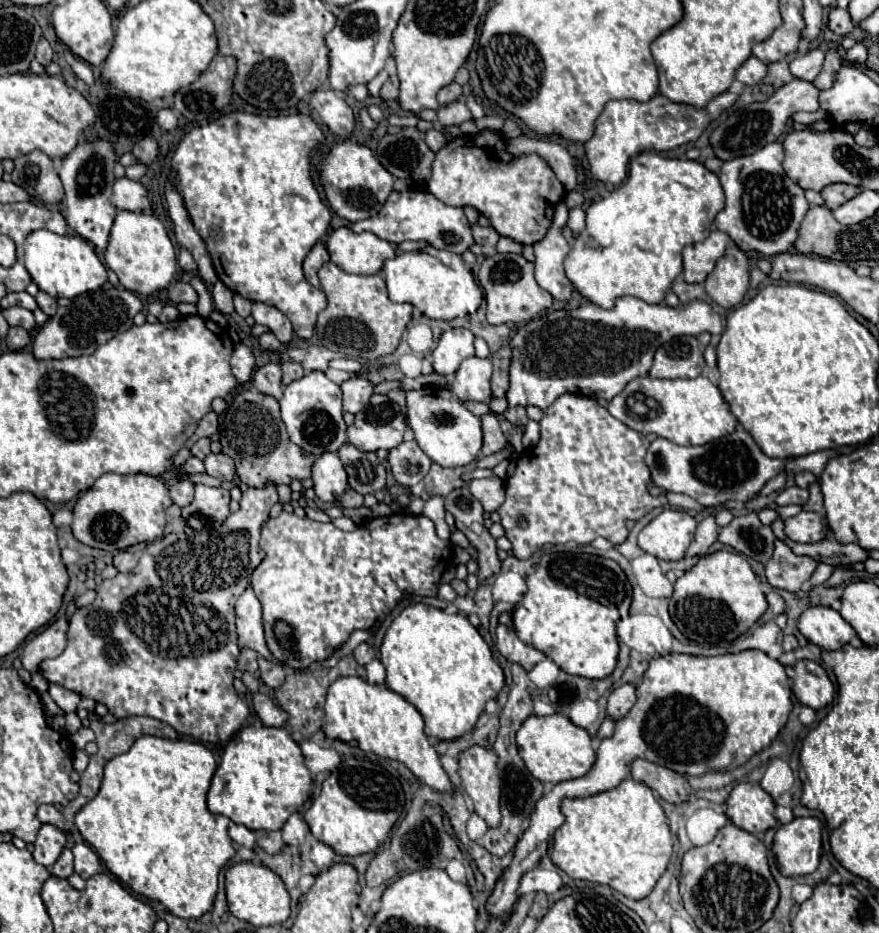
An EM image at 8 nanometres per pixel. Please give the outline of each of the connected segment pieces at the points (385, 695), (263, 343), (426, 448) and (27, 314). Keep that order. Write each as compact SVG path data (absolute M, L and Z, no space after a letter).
M359 676L337 678L327 690L323 730L329 738L343 740L359 746L365 752L403 762L423 784L439 792L453 790L453 784L439 762L439 754L423 732L423 718L419 710L385 684L371 684Z
M265 332L265 334L261 334L261 336L259 336L259 346L261 346L263 350L273 352L273 350L277 350L281 344L279 344L279 340L277 340L271 332Z
M427 386L407 392L407 420L421 450L441 466L465 466L473 462L481 450L481 418L469 412L449 390L441 386Z
M11 306L11 308L5 308L3 310L3 316L5 320L9 322L9 326L21 326L25 330L31 330L35 326L35 318L33 318L33 312L31 310L25 310L21 306Z

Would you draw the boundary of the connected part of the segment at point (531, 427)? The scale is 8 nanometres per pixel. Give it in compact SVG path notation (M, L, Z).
M529 420L527 428L525 428L525 434L523 434L523 446L531 448L537 442L539 442L539 424L535 420Z

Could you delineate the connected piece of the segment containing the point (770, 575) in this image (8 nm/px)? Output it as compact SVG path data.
M775 542L773 558L765 564L765 576L773 588L797 592L815 568L817 562L811 556L797 556L783 542Z

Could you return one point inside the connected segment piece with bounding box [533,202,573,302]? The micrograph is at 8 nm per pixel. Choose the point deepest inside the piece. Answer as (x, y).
(550, 253)

